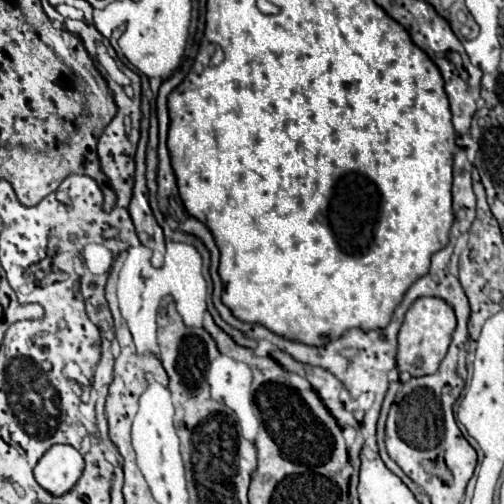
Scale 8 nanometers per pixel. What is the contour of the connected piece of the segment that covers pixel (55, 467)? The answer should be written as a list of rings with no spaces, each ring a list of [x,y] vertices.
[[[52,445],[38,465],[34,467],[34,477],[40,487],[50,495],[58,497],[68,493],[84,471],[84,457],[70,445]]]

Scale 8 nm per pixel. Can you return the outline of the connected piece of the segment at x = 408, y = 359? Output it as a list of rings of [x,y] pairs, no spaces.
[[[420,297],[418,301],[414,301],[398,333],[398,355],[396,355],[398,371],[408,371],[414,377],[436,373],[442,357],[448,351],[454,329],[456,329],[456,315],[454,309],[444,299]]]

